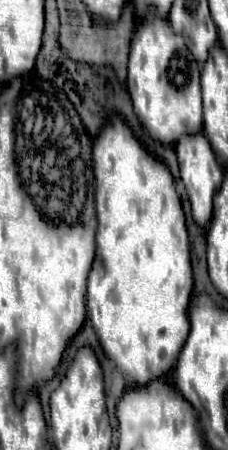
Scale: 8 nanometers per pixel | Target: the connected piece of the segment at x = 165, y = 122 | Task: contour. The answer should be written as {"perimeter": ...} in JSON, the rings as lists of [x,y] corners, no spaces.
{"perimeter":[[[146,17],[136,25],[126,85],[134,103],[134,111],[144,123],[144,129],[164,147],[176,145],[182,135],[194,135],[202,131],[200,69],[184,39],[172,33],[166,19]]]}

